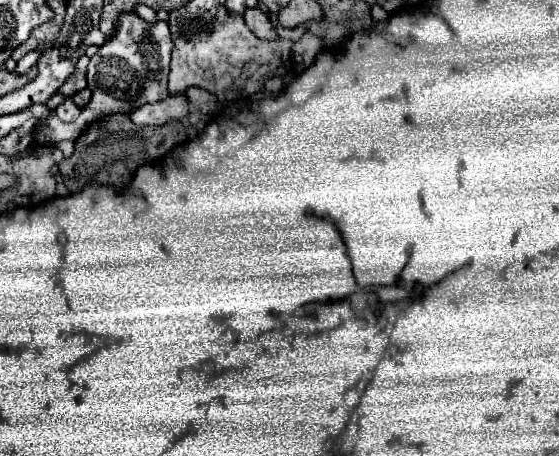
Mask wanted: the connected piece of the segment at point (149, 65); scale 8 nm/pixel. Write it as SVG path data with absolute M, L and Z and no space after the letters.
M120 13L114 35L110 35L98 49L98 53L90 59L88 65L88 87L92 91L90 103L82 109L80 117L72 123L64 123L52 115L50 119L40 121L36 127L34 139L44 145L56 145L64 139L76 139L84 129L100 117L112 113L132 113L144 103L160 101L168 95L168 63L170 63L172 39L166 21L158 19L156 23L144 21L136 13Z

